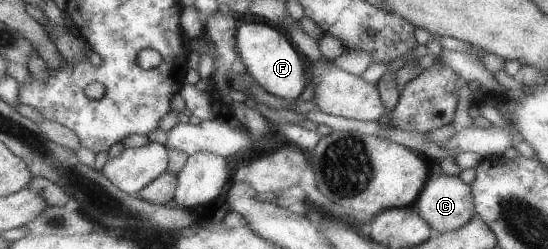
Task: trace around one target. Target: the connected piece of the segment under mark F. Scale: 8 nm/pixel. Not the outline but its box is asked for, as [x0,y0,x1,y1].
[235,21,308,101]

